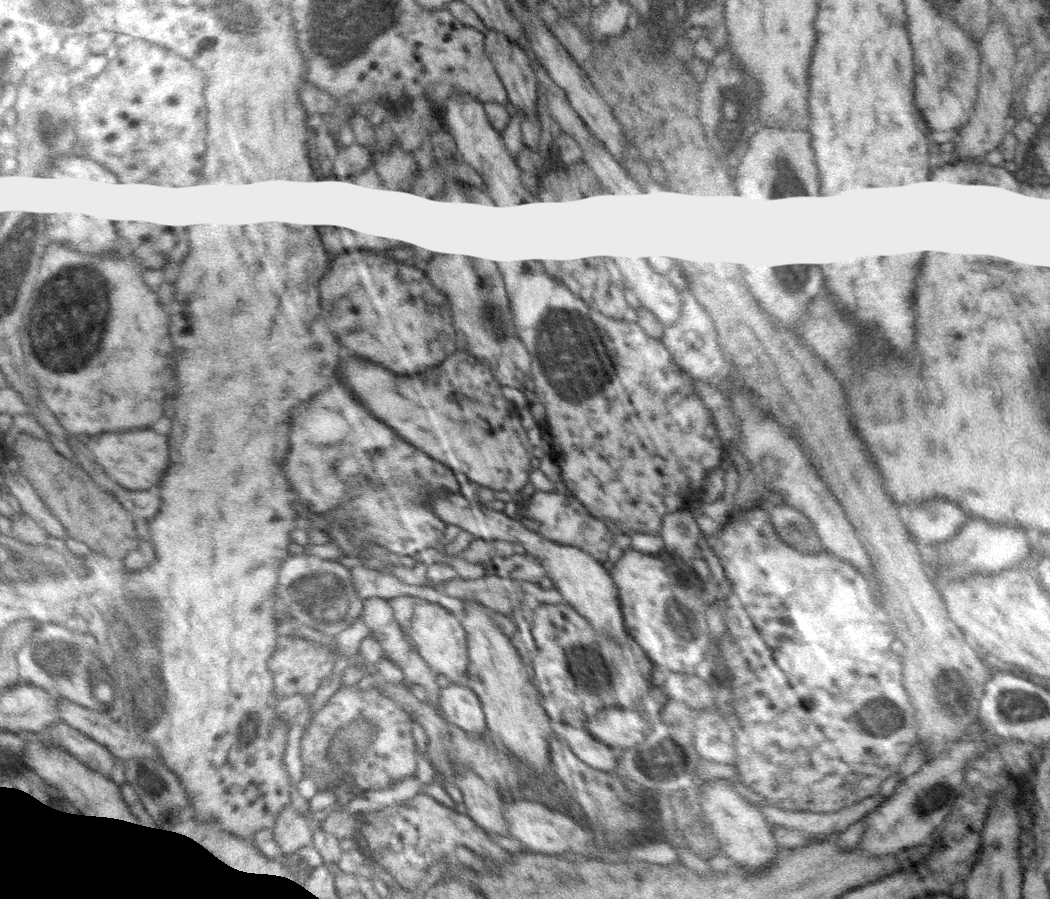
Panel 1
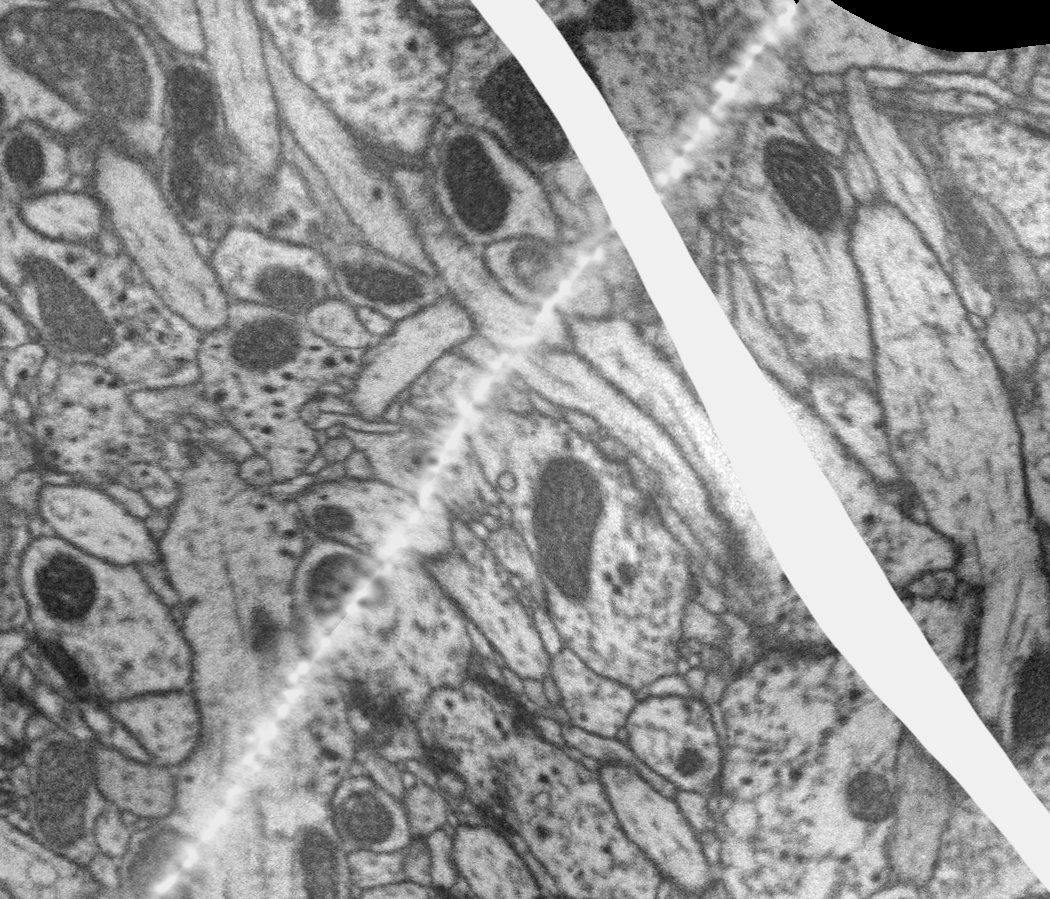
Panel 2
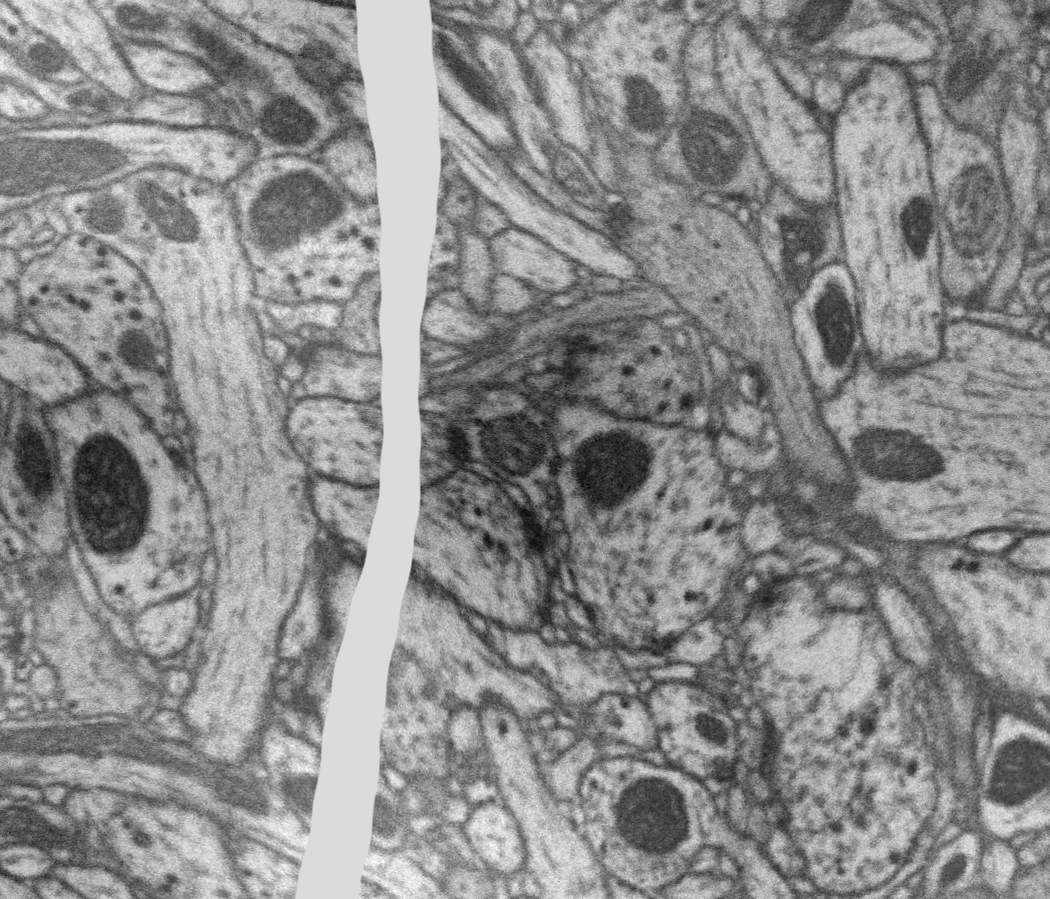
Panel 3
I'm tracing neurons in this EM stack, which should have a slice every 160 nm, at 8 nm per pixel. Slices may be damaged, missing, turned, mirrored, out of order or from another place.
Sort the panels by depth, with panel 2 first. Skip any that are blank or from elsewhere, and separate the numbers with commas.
2, 1, 3

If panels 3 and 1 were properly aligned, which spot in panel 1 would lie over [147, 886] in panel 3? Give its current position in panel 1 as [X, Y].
[175, 726]

